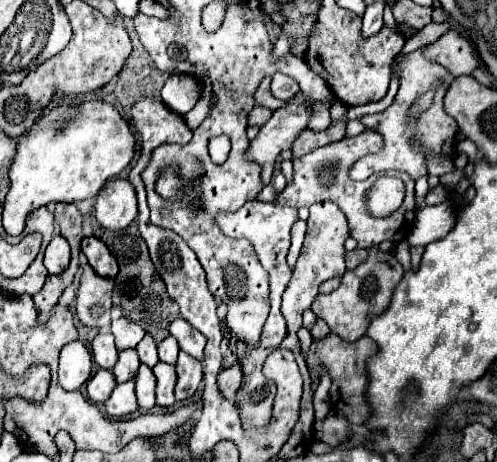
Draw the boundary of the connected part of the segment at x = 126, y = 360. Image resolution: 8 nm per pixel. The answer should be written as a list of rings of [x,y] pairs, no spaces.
[[[125,350],[125,352],[119,352],[119,360],[117,364],[113,366],[113,374],[117,378],[117,382],[127,382],[127,380],[133,380],[137,376],[137,370],[139,370],[141,362],[139,362],[139,356],[135,350]]]

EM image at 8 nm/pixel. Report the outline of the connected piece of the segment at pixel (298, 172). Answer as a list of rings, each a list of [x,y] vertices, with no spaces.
[[[363,132],[359,136],[343,138],[341,142],[333,142],[333,144],[315,148],[313,152],[301,156],[301,158],[293,158],[293,182],[287,184],[283,194],[279,194],[275,198],[275,204],[303,208],[303,206],[311,206],[311,204],[321,202],[321,200],[335,202],[343,210],[343,214],[347,216],[349,234],[357,240],[359,248],[371,248],[373,244],[381,244],[385,240],[391,240],[396,244],[406,239],[413,228],[414,217],[416,217],[415,180],[407,178],[406,174],[404,180],[406,184],[405,202],[401,204],[401,208],[397,212],[393,212],[393,216],[371,218],[367,212],[367,206],[365,206],[365,192],[373,186],[373,180],[355,182],[349,178],[349,170],[355,164],[355,160],[363,158],[365,154],[379,152],[383,148],[383,140],[379,140],[379,138],[381,136],[377,132]]]

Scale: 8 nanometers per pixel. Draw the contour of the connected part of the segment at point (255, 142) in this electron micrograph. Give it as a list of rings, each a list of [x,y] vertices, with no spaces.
[[[297,94],[285,108],[273,112],[271,120],[261,126],[259,134],[251,140],[245,158],[261,166],[261,182],[269,184],[273,166],[283,150],[289,150],[297,132],[307,128],[311,110],[305,108],[305,96]]]

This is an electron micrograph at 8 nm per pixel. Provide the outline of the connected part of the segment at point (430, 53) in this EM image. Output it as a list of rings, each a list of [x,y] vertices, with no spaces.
[[[455,30],[445,32],[437,42],[425,46],[423,56],[431,62],[449,68],[453,76],[465,76],[479,68],[479,56],[475,54],[475,48]]]

